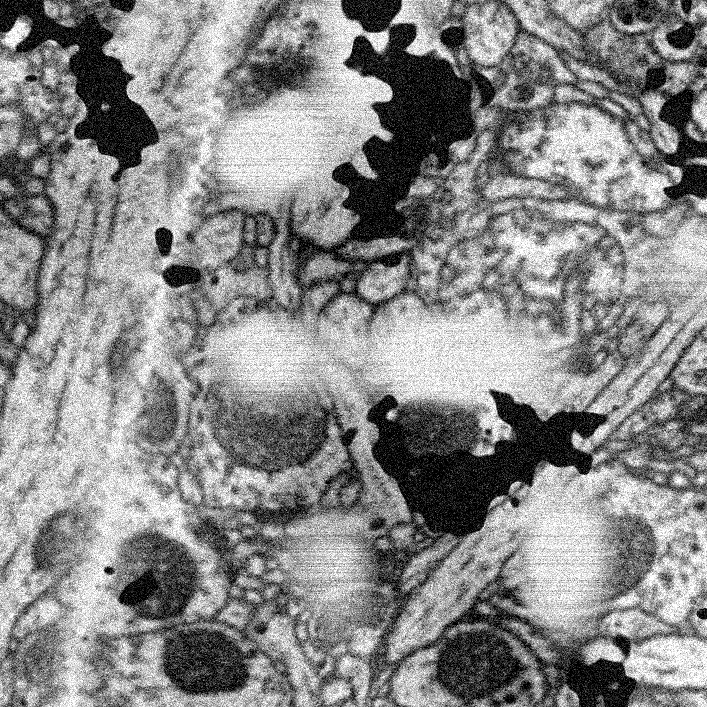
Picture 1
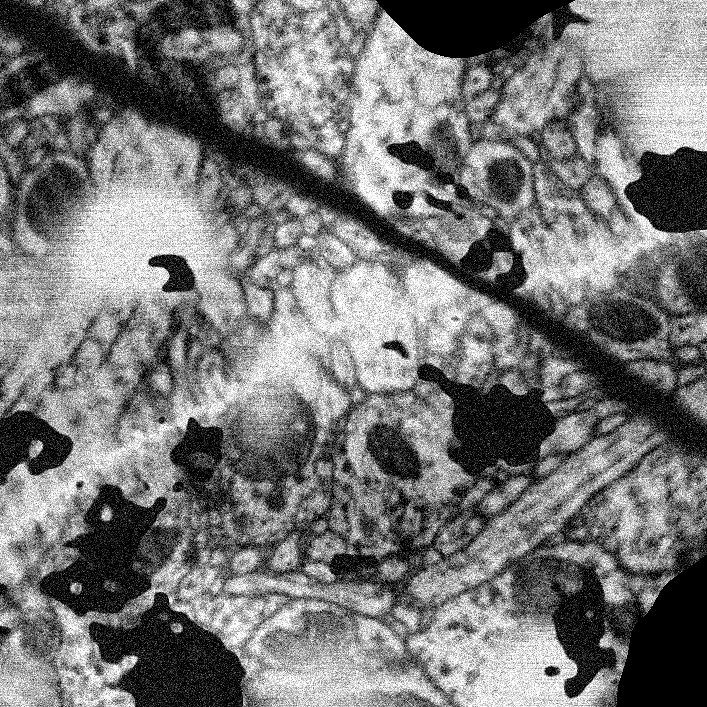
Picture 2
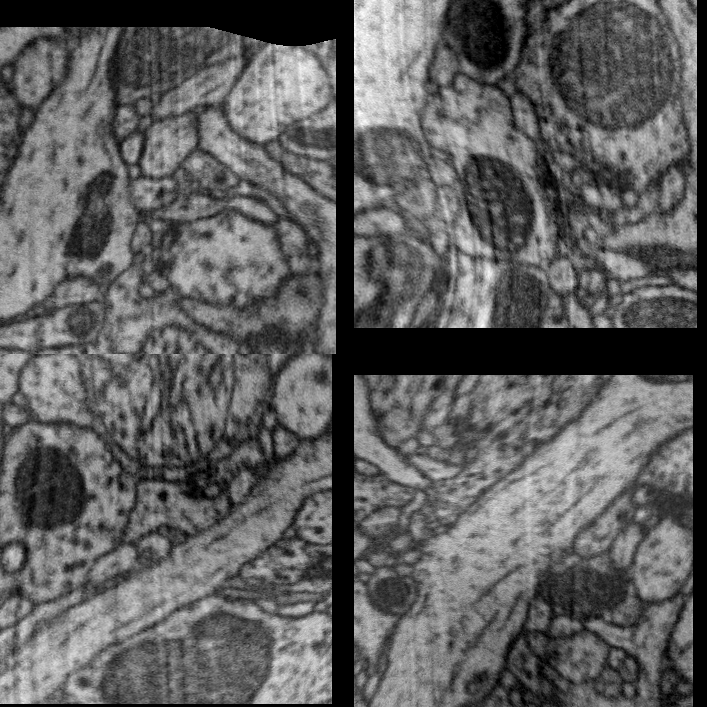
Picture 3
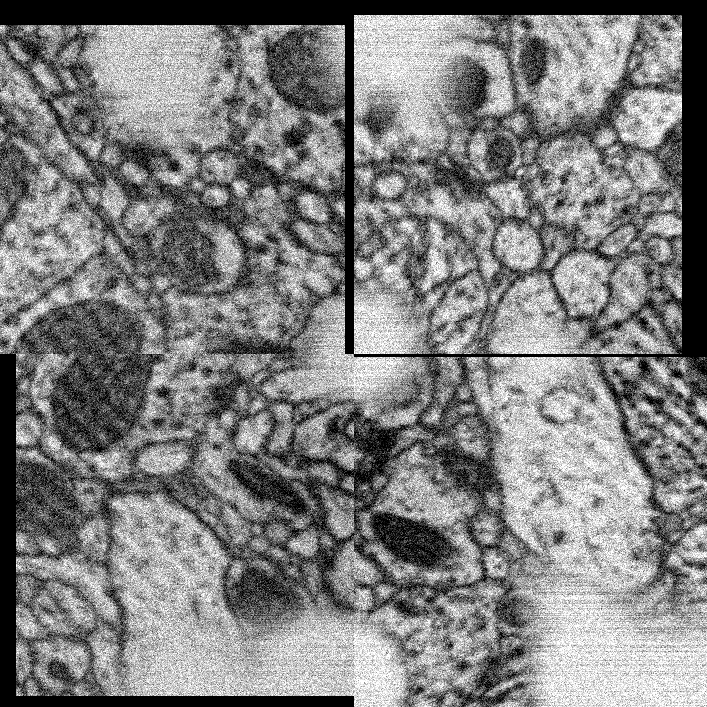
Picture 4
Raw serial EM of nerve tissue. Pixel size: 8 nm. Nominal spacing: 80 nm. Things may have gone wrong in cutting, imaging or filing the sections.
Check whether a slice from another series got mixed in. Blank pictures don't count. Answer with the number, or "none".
none

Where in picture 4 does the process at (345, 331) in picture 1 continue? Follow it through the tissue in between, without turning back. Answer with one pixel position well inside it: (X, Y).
(584, 279)

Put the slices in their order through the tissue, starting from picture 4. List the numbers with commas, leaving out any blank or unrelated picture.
4, 2, 3, 1

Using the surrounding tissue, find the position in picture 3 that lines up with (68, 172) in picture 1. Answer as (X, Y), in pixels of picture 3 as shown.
(433, 565)

